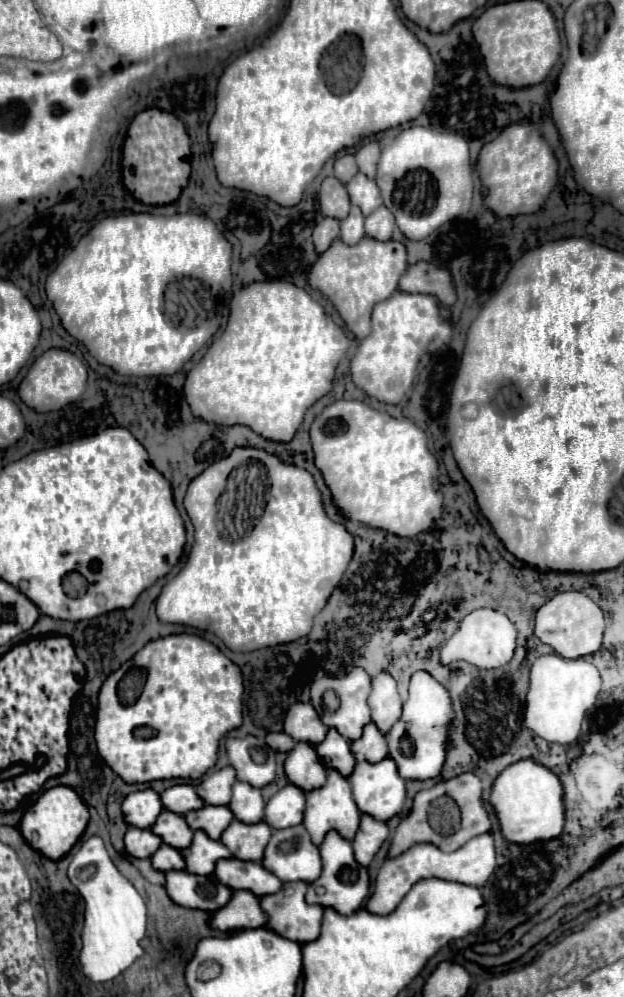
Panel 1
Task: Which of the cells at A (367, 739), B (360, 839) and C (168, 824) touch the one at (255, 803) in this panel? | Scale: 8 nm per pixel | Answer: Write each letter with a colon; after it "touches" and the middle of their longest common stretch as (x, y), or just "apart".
A: apart
B: apart
C: apart

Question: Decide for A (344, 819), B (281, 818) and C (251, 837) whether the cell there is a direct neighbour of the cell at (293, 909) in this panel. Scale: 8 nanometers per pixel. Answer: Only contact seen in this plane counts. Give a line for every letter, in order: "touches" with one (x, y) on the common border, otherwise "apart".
A: apart
B: apart
C: apart

